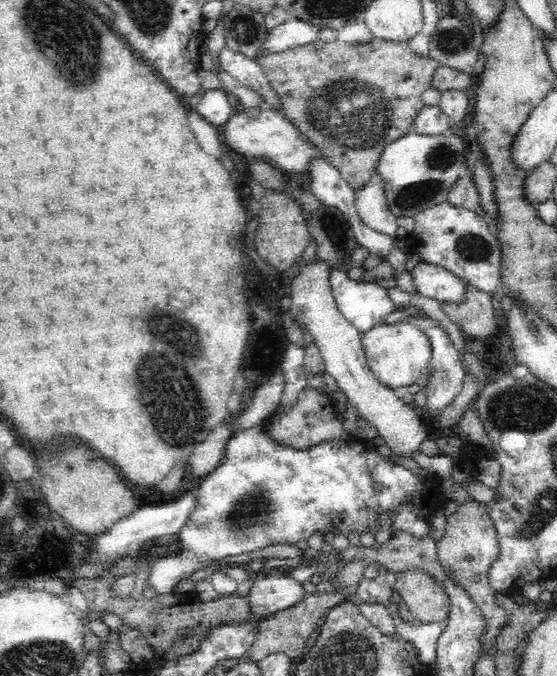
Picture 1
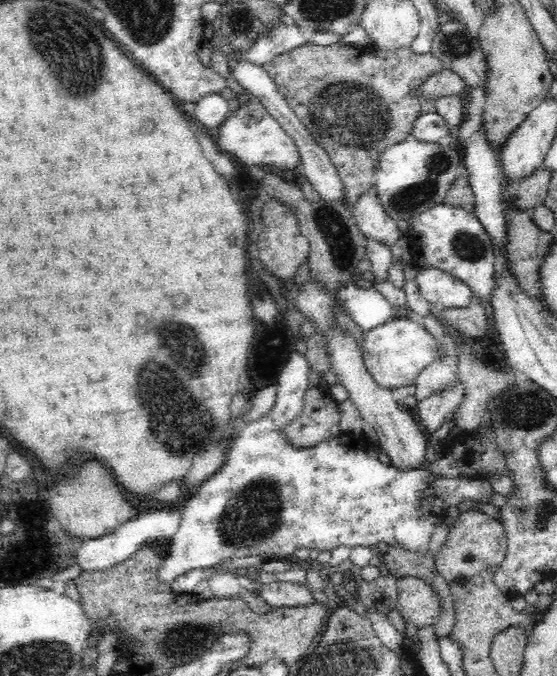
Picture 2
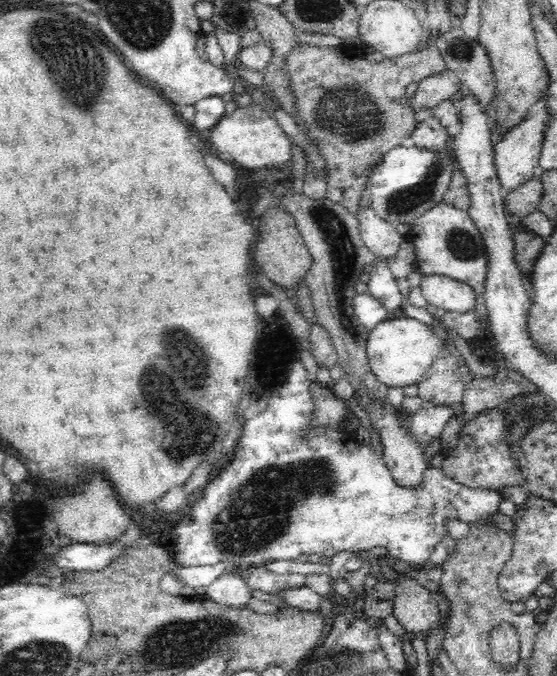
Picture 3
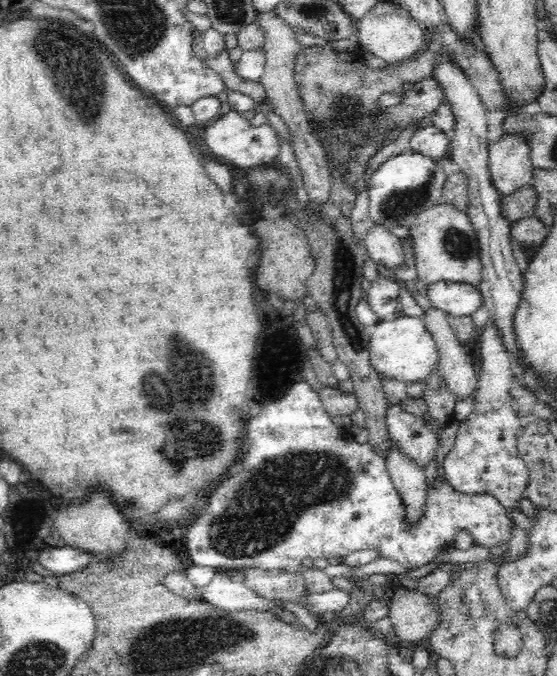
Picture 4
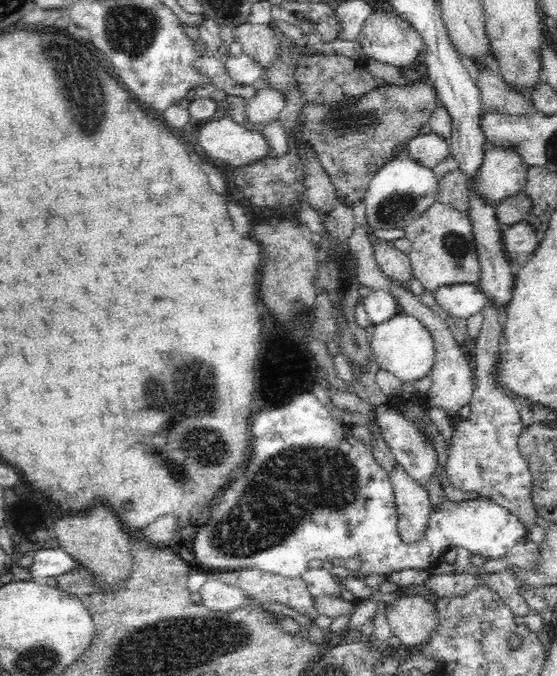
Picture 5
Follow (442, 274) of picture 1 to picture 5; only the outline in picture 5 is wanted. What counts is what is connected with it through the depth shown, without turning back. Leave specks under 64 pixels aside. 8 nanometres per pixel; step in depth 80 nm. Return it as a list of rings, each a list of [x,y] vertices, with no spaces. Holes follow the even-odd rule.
[[[449,284],[436,287],[433,292],[436,304],[448,312],[449,317],[468,319],[481,312],[488,304],[488,298],[476,284]]]

